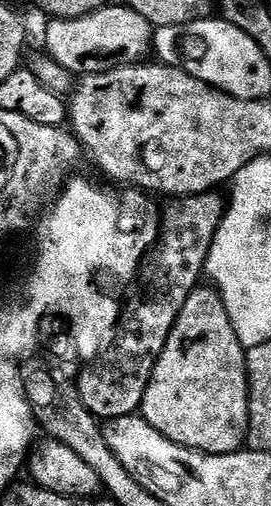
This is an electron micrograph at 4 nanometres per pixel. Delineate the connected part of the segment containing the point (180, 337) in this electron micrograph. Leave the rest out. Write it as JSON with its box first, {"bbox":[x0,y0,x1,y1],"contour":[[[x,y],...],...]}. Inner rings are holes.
{"bbox":[141,287,250,453],"contour":[[[197,287],[191,294],[186,297],[185,307],[181,307],[181,311],[177,315],[174,327],[171,328],[169,339],[165,343],[165,347],[161,351],[161,355],[157,359],[157,363],[153,367],[153,375],[149,379],[149,387],[143,396],[141,406],[141,416],[149,422],[153,428],[160,433],[164,442],[172,441],[175,445],[180,445],[186,451],[194,451],[197,453],[238,453],[244,448],[247,433],[250,427],[249,413],[249,383],[247,382],[246,371],[246,355],[247,350],[243,344],[237,339],[237,331],[233,327],[233,323],[229,319],[229,311],[225,311],[225,303],[219,297],[219,290],[214,287]]]}

